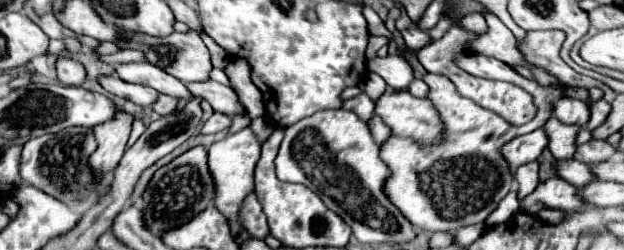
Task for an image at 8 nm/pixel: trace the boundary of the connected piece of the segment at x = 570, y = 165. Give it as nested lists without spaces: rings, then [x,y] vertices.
[[[576,159],[560,161],[560,163],[556,163],[556,169],[558,169],[558,175],[562,179],[566,179],[568,183],[572,183],[576,187],[586,187],[594,179],[594,173],[592,173],[590,165],[580,163]]]

